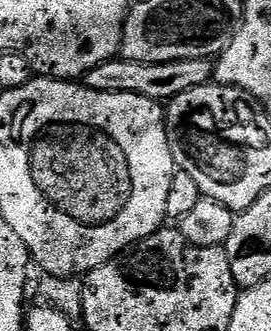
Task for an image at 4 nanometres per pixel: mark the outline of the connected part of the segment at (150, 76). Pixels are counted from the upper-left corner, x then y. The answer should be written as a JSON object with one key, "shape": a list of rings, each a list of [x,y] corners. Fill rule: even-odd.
{"shape":[[[118,55],[112,57],[110,61],[99,63],[99,67],[91,67],[91,71],[87,71],[84,75],[83,84],[91,91],[143,95],[158,103],[168,103],[174,97],[183,95],[183,91],[191,91],[191,87],[203,87],[210,84],[214,77],[214,62],[207,57],[183,59],[171,63],[139,63]]]}

